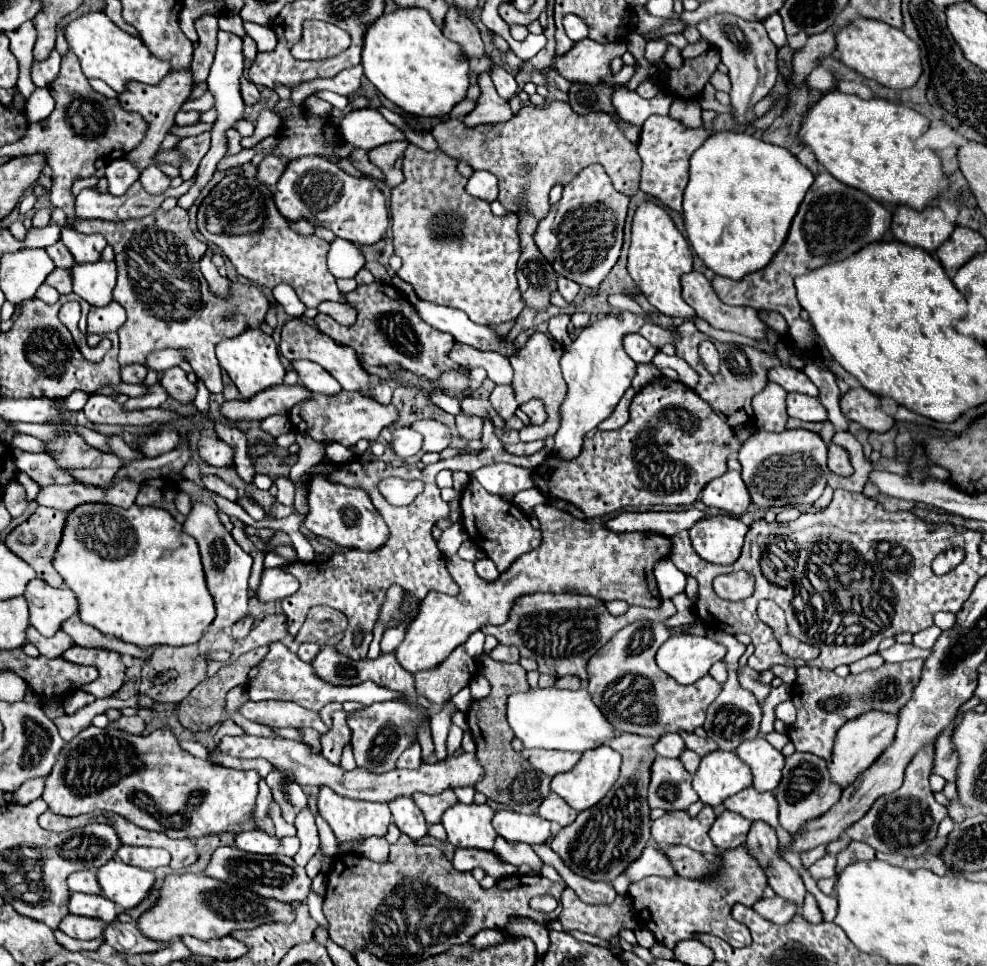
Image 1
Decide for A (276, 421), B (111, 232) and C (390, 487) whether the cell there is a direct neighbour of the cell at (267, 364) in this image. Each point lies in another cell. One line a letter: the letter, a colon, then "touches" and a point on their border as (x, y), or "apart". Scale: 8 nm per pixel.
A: apart
B: touches (227, 338)
C: apart

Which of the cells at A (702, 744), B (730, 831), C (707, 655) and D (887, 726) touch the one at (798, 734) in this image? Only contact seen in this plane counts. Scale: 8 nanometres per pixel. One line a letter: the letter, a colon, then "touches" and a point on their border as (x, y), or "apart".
A: apart
B: apart
C: apart
D: touches (855, 718)

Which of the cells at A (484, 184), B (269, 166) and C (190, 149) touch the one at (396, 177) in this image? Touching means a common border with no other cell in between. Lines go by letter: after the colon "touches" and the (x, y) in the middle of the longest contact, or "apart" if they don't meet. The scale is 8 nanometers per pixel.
A: apart
B: apart
C: apart

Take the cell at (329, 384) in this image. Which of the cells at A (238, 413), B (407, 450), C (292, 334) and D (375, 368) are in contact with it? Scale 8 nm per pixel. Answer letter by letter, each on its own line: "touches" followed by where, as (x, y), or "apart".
A: touches (306, 387)
B: apart
C: touches (323, 367)
D: apart

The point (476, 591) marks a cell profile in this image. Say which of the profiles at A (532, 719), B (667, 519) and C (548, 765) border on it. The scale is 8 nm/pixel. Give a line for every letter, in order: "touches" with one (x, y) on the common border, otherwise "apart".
A: apart
B: touches (635, 531)
C: apart

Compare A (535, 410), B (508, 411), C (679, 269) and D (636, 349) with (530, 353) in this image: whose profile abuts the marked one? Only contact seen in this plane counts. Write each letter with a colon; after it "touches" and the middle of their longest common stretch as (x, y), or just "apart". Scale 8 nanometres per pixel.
A: touches (543, 407)
B: touches (515, 394)
C: apart
D: apart

